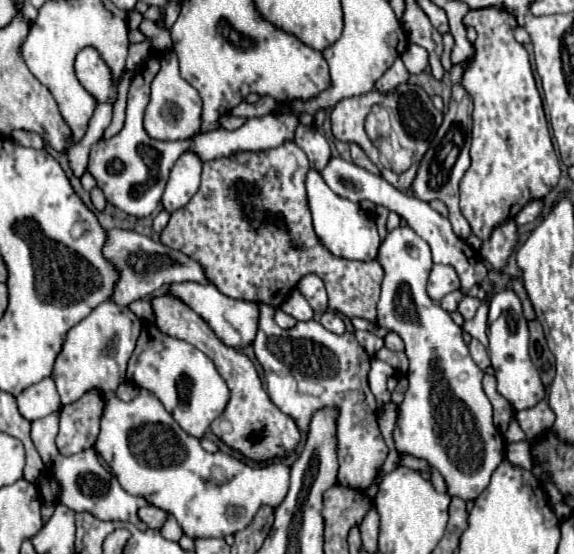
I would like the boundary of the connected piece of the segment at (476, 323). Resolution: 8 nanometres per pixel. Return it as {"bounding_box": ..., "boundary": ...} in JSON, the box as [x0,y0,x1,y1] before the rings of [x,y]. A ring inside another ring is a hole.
{"bounding_box":[463,301,489,345],"boundary":[[[481,301],[477,315],[463,325],[463,331],[467,331],[471,337],[479,339],[483,345],[487,345],[487,309],[489,309],[487,301]]]}

